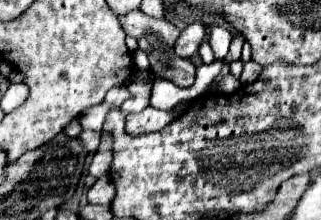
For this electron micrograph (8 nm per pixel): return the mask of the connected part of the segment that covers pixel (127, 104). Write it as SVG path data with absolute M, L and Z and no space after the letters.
M137 68L135 70L135 78L133 80L127 80L127 90L129 90L129 98L123 102L121 110L123 114L135 114L135 112L141 112L143 108L149 106L149 98L151 98L151 86L153 86L153 76L151 76L151 70L145 68Z

